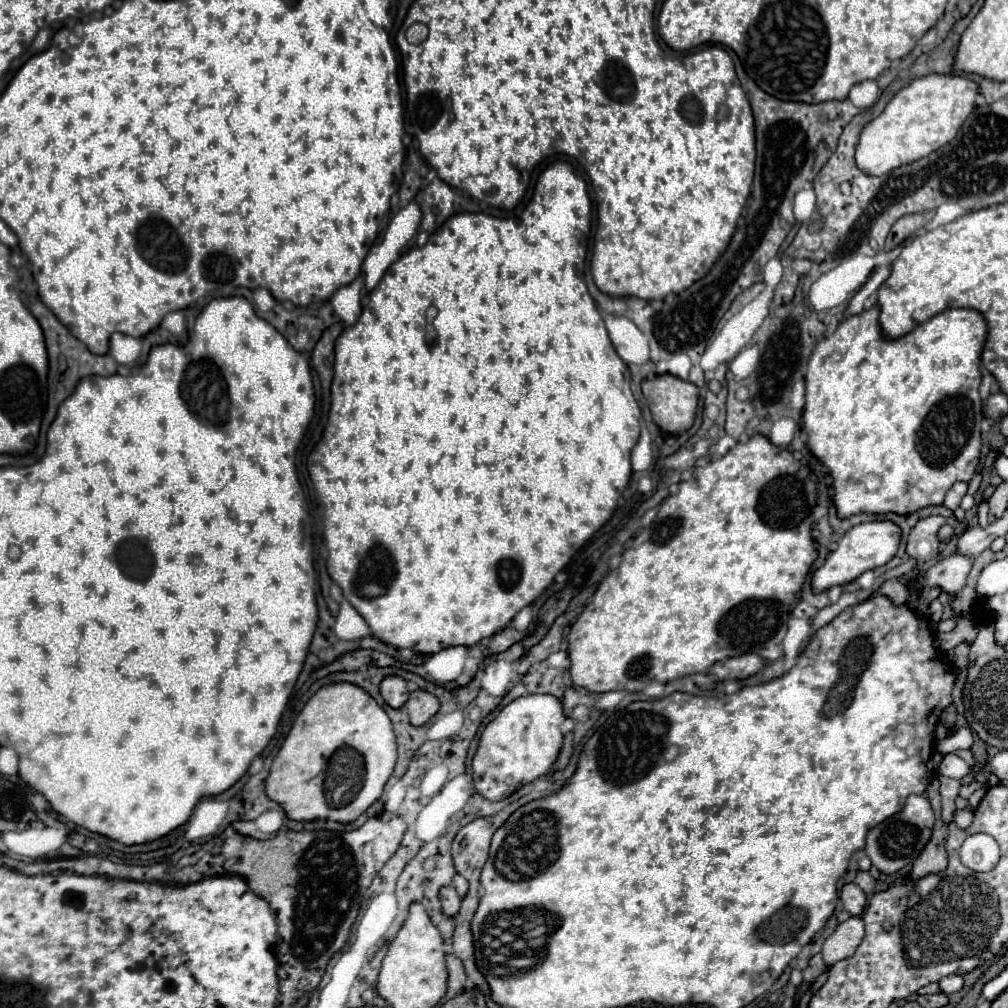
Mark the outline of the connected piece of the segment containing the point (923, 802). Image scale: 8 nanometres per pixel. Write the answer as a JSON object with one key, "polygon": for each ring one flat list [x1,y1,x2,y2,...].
{"polygon":[[909,796,901,812,897,812,895,816,887,818,885,822,869,830,865,842,865,854,869,856,869,860,877,870,895,874,903,866,907,866,907,862,913,862,919,856,919,852,929,842,931,828,933,828,933,810,929,806,927,796]]}

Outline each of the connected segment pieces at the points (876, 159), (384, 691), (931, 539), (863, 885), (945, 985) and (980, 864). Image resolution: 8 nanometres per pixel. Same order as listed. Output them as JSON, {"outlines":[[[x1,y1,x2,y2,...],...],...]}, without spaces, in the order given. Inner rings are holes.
{"outlines":[[[929,74,913,80,901,88,885,106,885,110,873,118,859,134,855,148,855,164,869,176,881,176,903,164,915,162,955,138,961,124,975,108,979,86,963,76,939,76]],[[387,676,381,682,381,696,391,708,401,708,409,698,407,682,401,676]],[[929,516,919,520,909,536,907,536,907,554,917,562,929,562,939,554,939,540,937,530,945,524,943,516]],[[859,870,859,872,857,872,857,876,855,876,855,884,857,884,863,892,871,894,871,892,873,892,873,886,875,886,875,880,873,880,873,876,871,876,869,872]],[[955,974,955,976,947,976,947,978,941,980,939,984,941,984,941,990,943,990,945,994,959,992,959,990,963,988,963,976,959,976,959,974]],[[971,834,959,850,961,862,975,872,989,872,999,860,999,844,989,834]]]}

